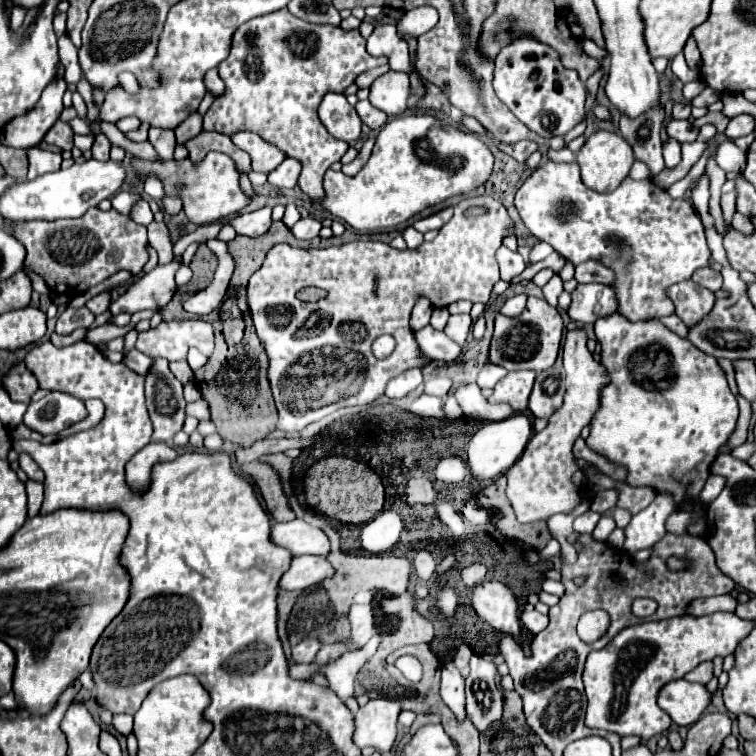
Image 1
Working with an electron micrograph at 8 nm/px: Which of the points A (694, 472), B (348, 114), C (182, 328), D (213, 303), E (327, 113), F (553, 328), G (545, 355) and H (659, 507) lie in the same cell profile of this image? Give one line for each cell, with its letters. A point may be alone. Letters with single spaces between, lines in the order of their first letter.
A
B E
C
D
F G
H

